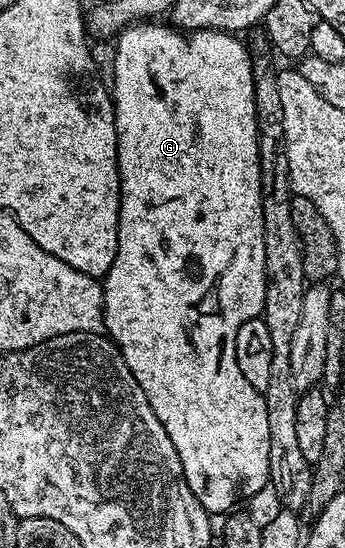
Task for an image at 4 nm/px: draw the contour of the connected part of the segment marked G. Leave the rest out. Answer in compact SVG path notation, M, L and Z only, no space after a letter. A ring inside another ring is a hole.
M137 22L119 33L116 44L116 57L112 60L112 84L110 80L110 96L114 101L116 110L116 149L118 150L118 170L120 171L120 217L118 218L118 250L114 254L114 262L110 266L108 273L102 277L102 287L104 290L104 332L109 340L115 344L116 348L122 354L126 366L130 366L130 374L142 386L142 394L146 394L146 402L158 414L158 422L170 434L170 442L174 442L174 450L178 450L178 458L182 462L182 470L194 498L206 509L209 514L224 512L228 514L237 507L236 495L241 492L244 498L252 497L264 486L269 484L271 470L270 458L270 425L267 418L267 402L265 397L250 382L246 382L246 374L242 374L242 366L238 366L236 357L236 335L238 330L246 322L257 319L264 311L264 299L266 298L268 288L268 276L266 272L266 246L263 244L263 222L262 218L262 194L260 193L260 173L262 171L262 157L258 154L258 130L256 129L256 111L254 110L254 86L252 82L252 61L248 52L244 49L244 44L239 39L239 35L223 30L201 30L193 32L187 36L171 27L162 28L156 24L158 22Z

